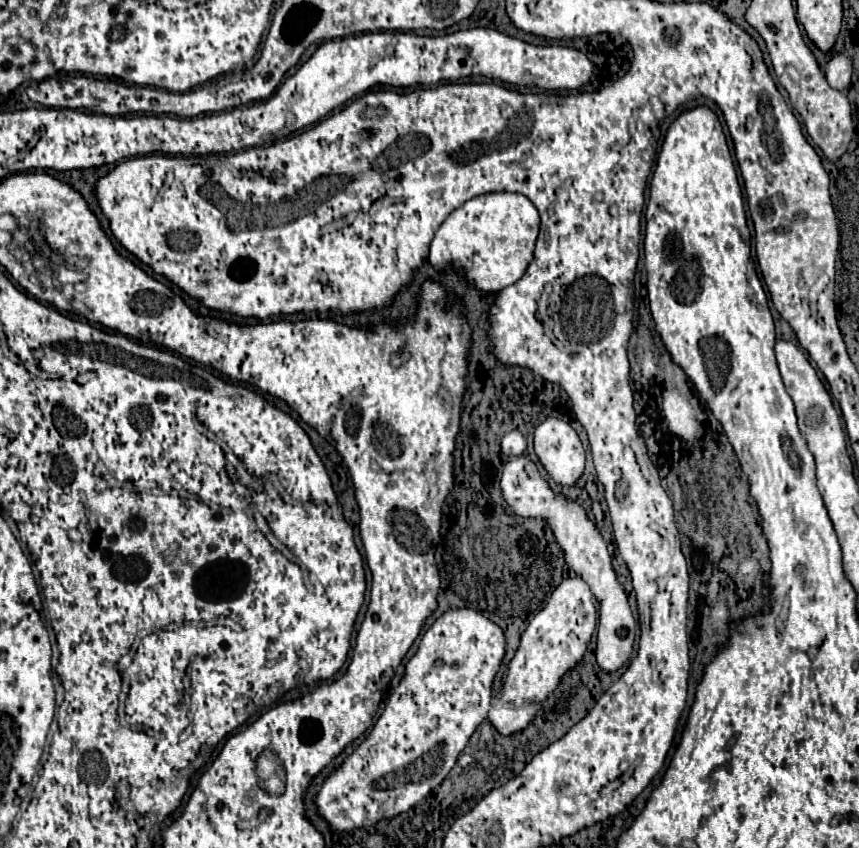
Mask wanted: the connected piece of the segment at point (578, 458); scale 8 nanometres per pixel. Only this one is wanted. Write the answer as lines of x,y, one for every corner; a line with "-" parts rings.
548,418
534,432
534,450
546,472
560,486
574,486
586,464
586,452
574,428
560,420

